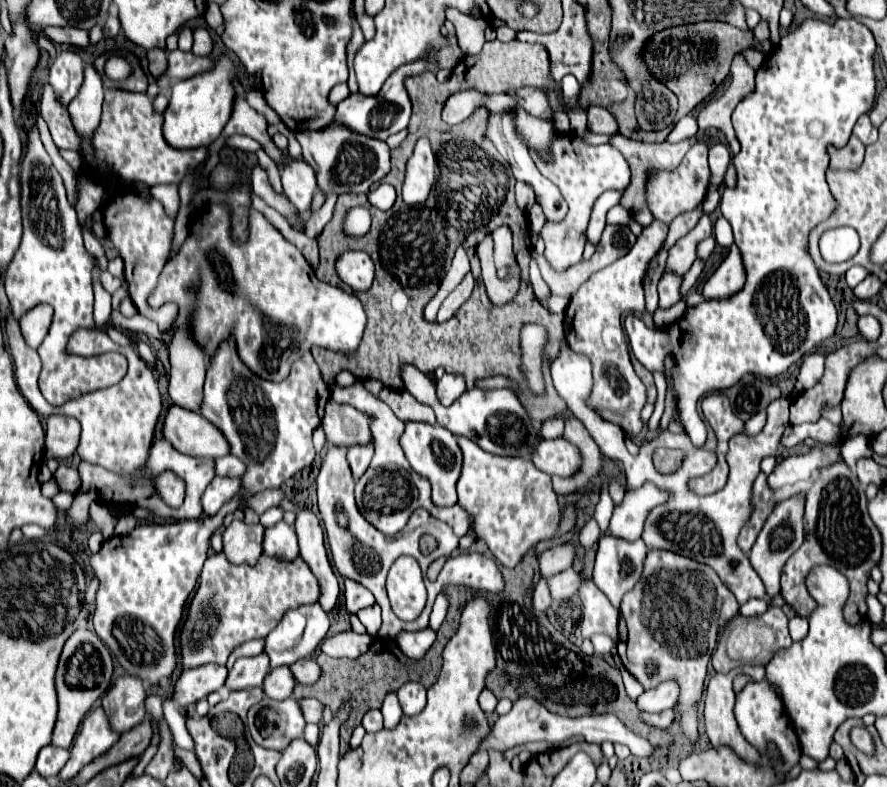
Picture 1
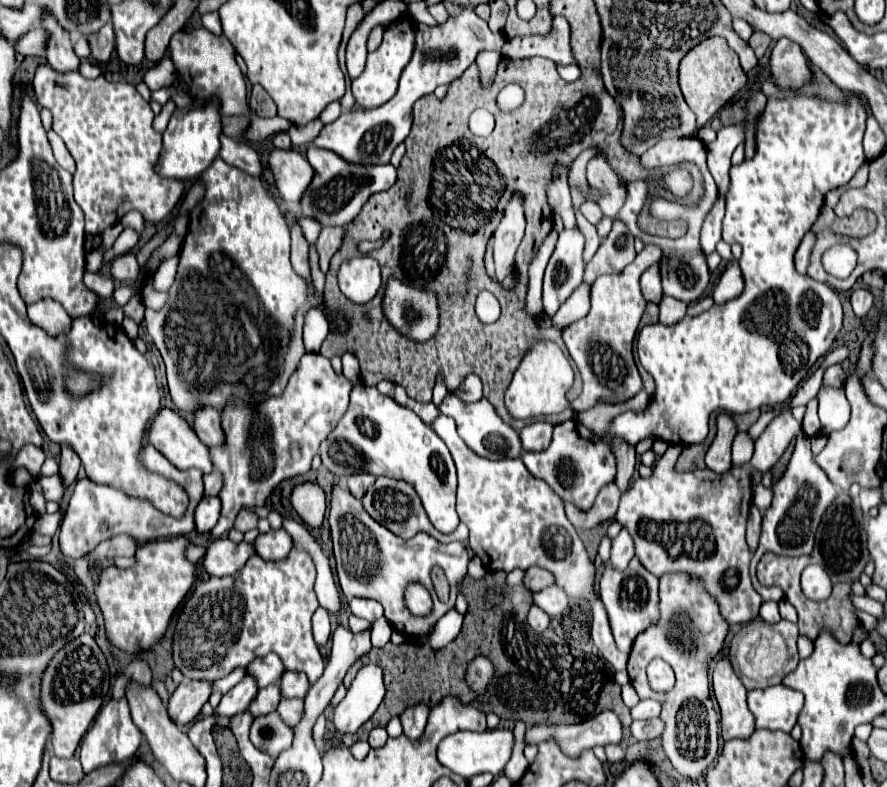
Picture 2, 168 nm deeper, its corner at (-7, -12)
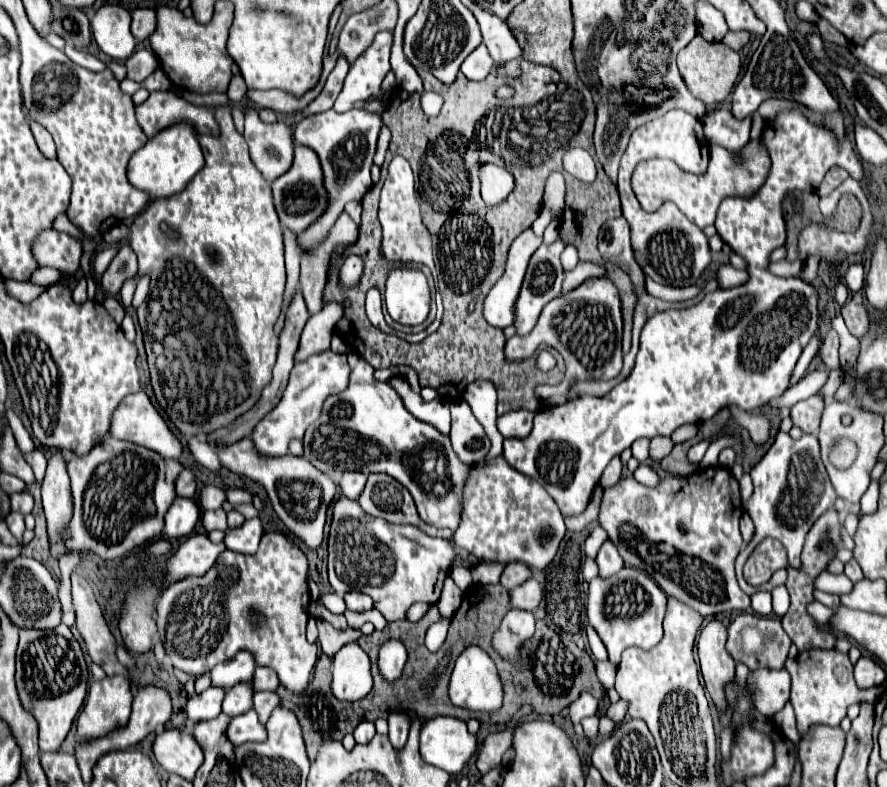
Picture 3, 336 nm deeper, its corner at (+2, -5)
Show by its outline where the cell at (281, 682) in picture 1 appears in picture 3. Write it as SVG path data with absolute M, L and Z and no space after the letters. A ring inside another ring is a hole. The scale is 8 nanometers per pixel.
M250 682L232 686L232 688L226 690L226 694L224 694L224 700L222 700L222 712L228 714L228 716L244 714L246 710L252 708L252 706L250 706L252 694L254 694L254 692L252 692Z

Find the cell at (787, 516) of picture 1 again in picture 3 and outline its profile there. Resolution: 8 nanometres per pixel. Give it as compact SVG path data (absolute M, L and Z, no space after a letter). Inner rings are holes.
M778 432L770 450L762 456L762 460L756 466L752 466L750 476L752 476L752 482L754 482L754 494L744 504L744 508L750 514L750 518L754 520L756 534L754 534L752 542L736 558L738 584L746 594L754 594L758 590L774 590L776 586L786 582L786 570L774 572L770 582L762 584L762 586L750 586L748 582L744 582L742 568L748 560L748 556L752 554L752 550L768 536L776 538L782 544L786 544L788 564L792 568L798 566L800 550L804 546L804 538L806 538L810 526L818 520L820 514L824 514L828 508L832 508L832 504L836 500L834 488L828 480L826 468L824 468L822 458L820 458L820 444L818 444L816 434L804 434L802 438L794 440L794 438L790 438L790 434Z

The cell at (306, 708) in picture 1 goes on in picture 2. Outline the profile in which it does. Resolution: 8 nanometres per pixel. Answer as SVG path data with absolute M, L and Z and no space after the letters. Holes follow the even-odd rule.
M281 699L277 713L287 721L287 725L297 725L303 719L303 699Z

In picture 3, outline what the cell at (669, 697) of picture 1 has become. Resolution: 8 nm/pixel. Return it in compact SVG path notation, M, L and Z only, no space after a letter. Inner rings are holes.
M622 700L616 702L616 704L610 704L608 710L606 710L606 716L608 716L610 720L614 720L614 722L622 722L624 716L626 716L626 704L624 704Z

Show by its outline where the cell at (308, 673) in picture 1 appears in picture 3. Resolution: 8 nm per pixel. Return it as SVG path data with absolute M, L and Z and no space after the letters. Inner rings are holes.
M256 668L254 676L252 676L252 690L260 692L260 690L270 690L274 692L278 688L278 676L274 676L272 670L266 668Z

